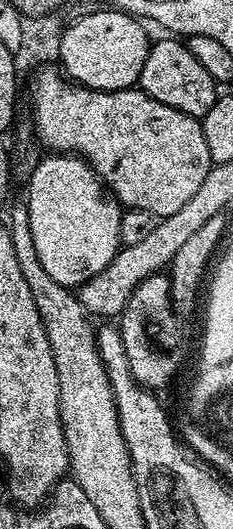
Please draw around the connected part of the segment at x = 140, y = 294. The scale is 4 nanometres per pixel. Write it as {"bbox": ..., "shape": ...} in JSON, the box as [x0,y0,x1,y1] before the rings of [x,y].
{"bbox":[120,273,178,393],"shape":[[[159,273],[136,285],[120,316],[128,369],[141,387],[155,393],[161,392],[161,387],[168,386],[178,371],[178,315],[174,307],[176,301],[170,296],[169,274]]]}

